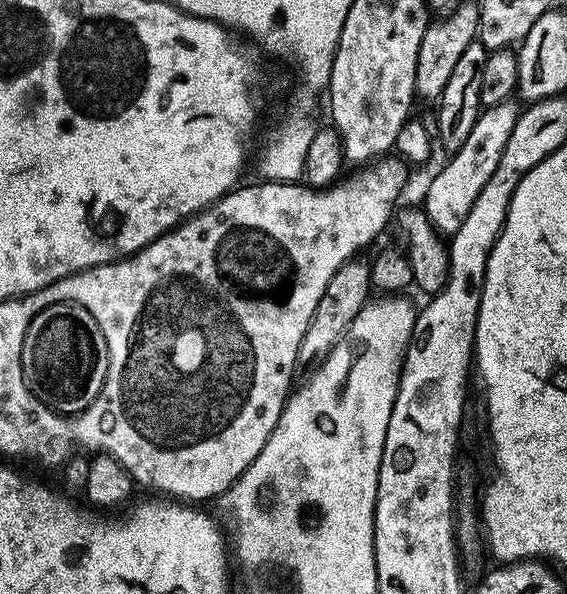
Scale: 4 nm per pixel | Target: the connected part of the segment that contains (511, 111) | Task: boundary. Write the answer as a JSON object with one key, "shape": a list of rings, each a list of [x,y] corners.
{"shape":[[[510,101],[484,108],[477,116],[475,125],[471,125],[467,141],[463,141],[463,145],[459,145],[459,149],[448,156],[449,164],[430,181],[425,191],[423,210],[433,222],[433,228],[442,236],[452,237],[463,225],[467,213],[471,213],[471,205],[475,205],[475,197],[483,193],[483,185],[487,185],[491,173],[495,173],[499,157],[503,157],[503,149],[507,149],[507,137],[511,137],[511,129],[515,129],[519,114],[519,107],[515,104]]]}

